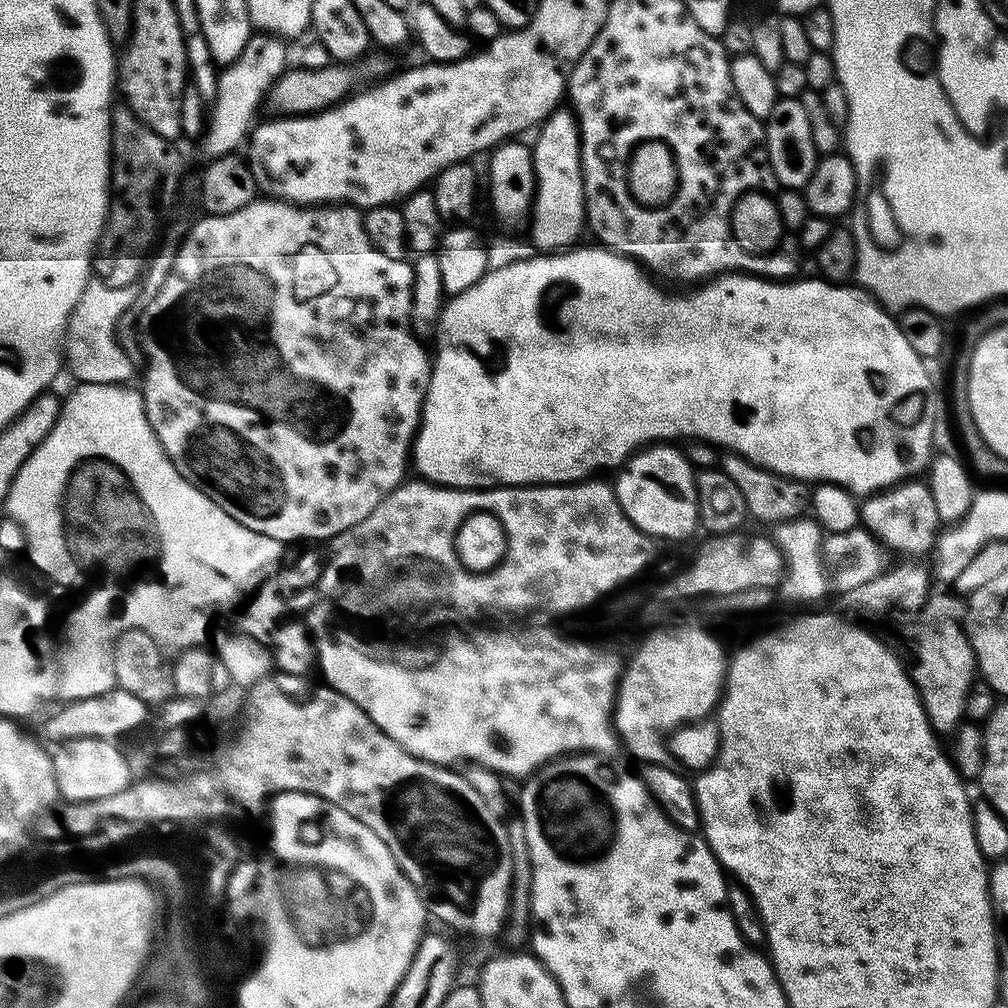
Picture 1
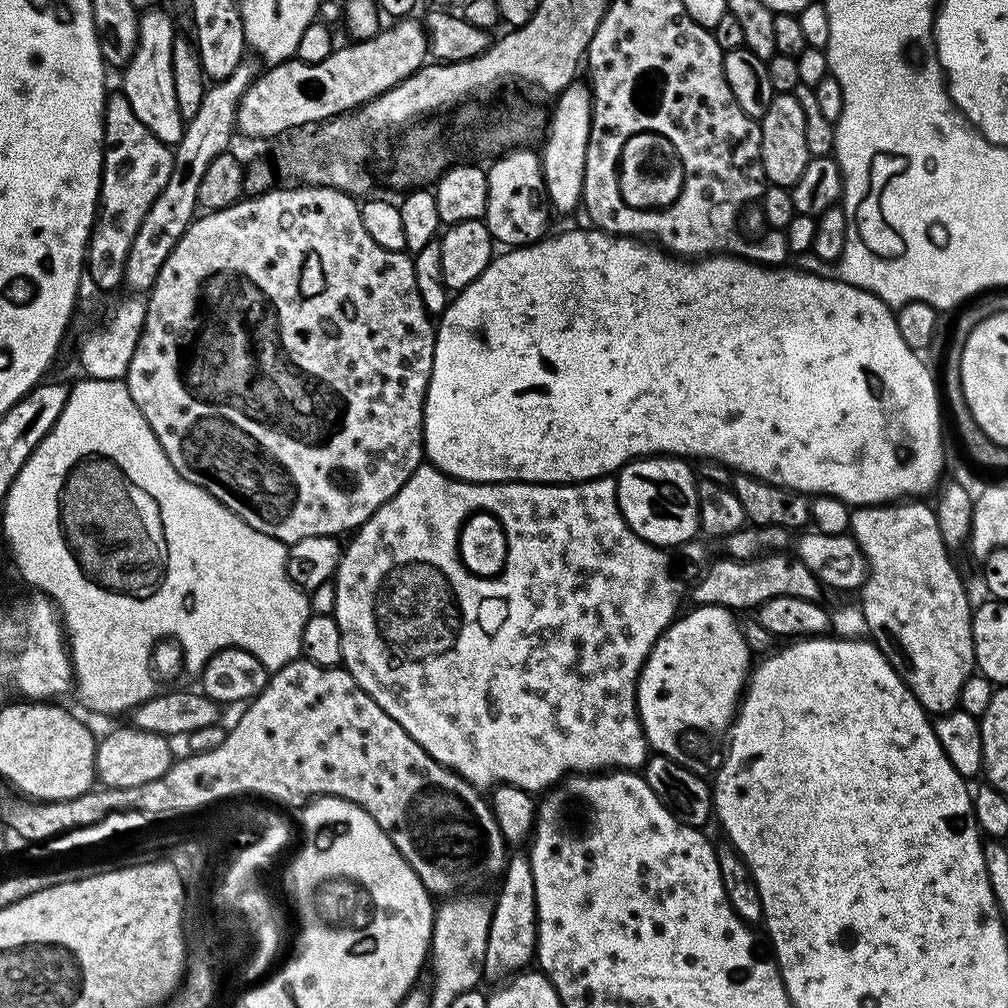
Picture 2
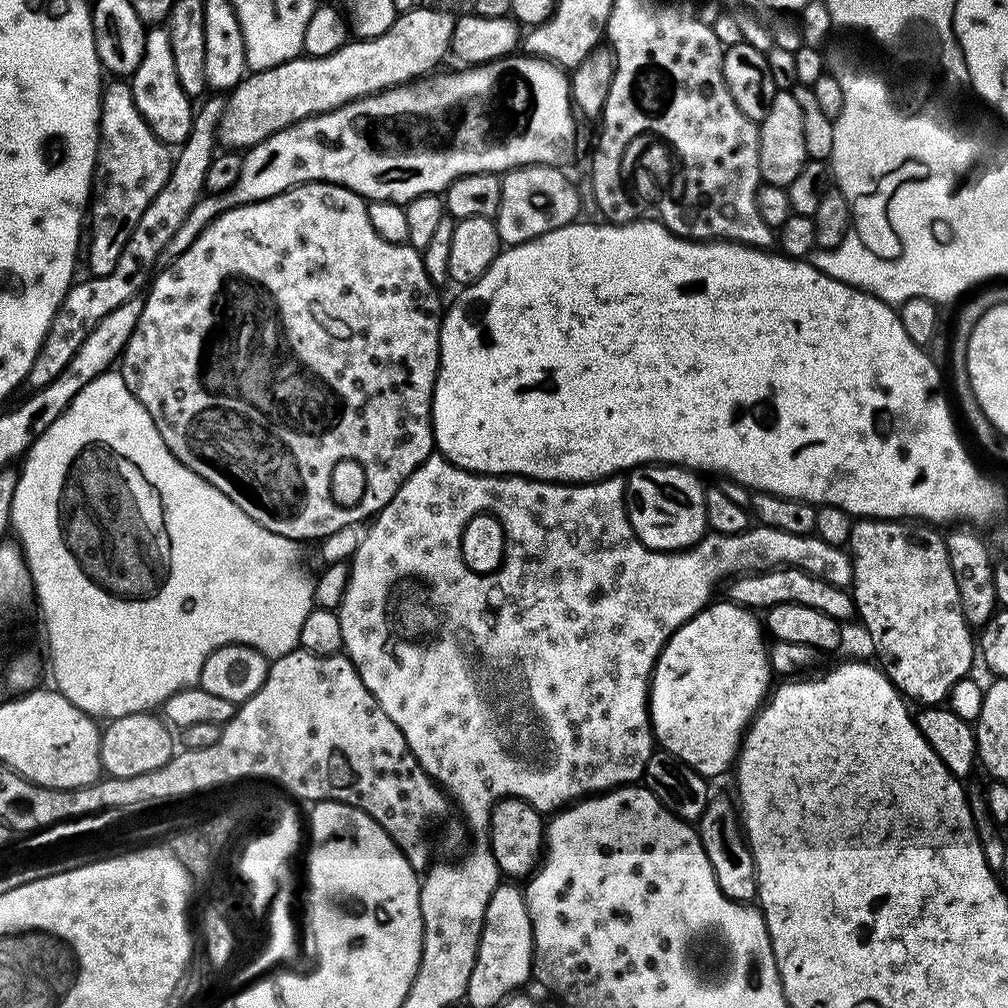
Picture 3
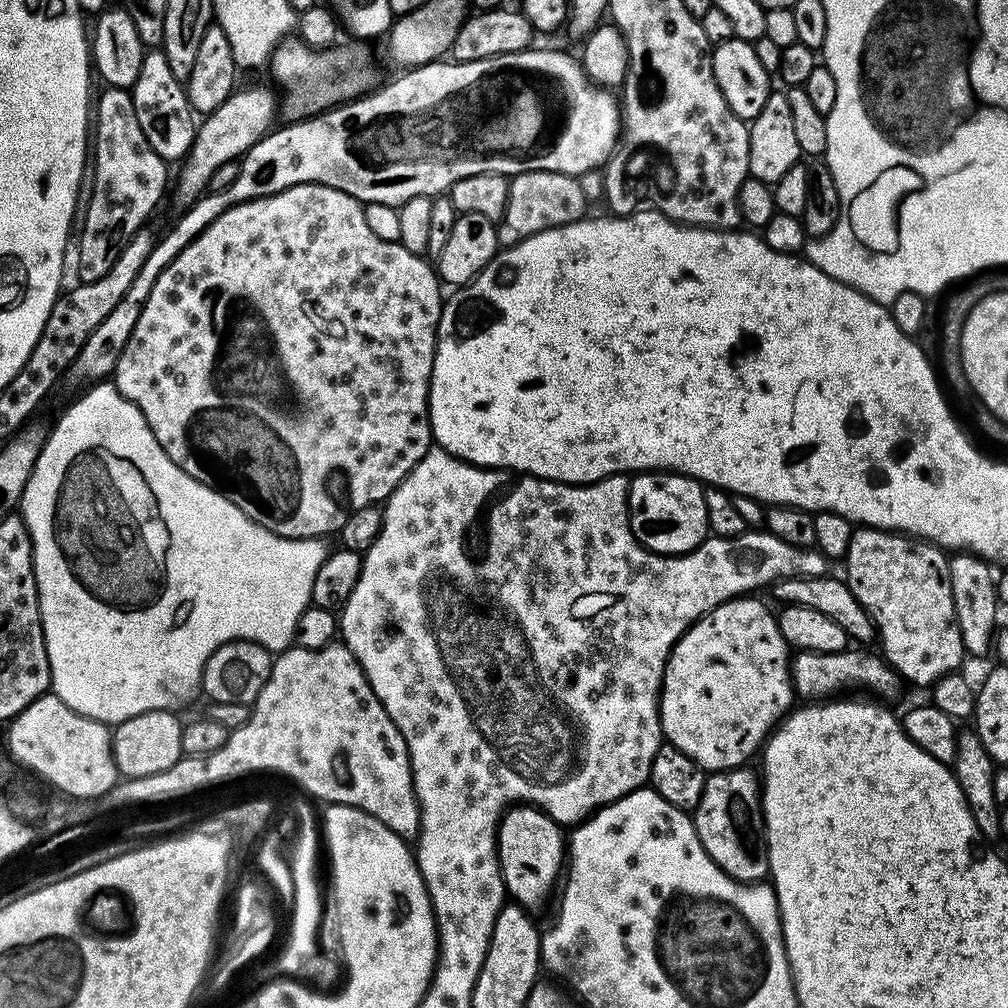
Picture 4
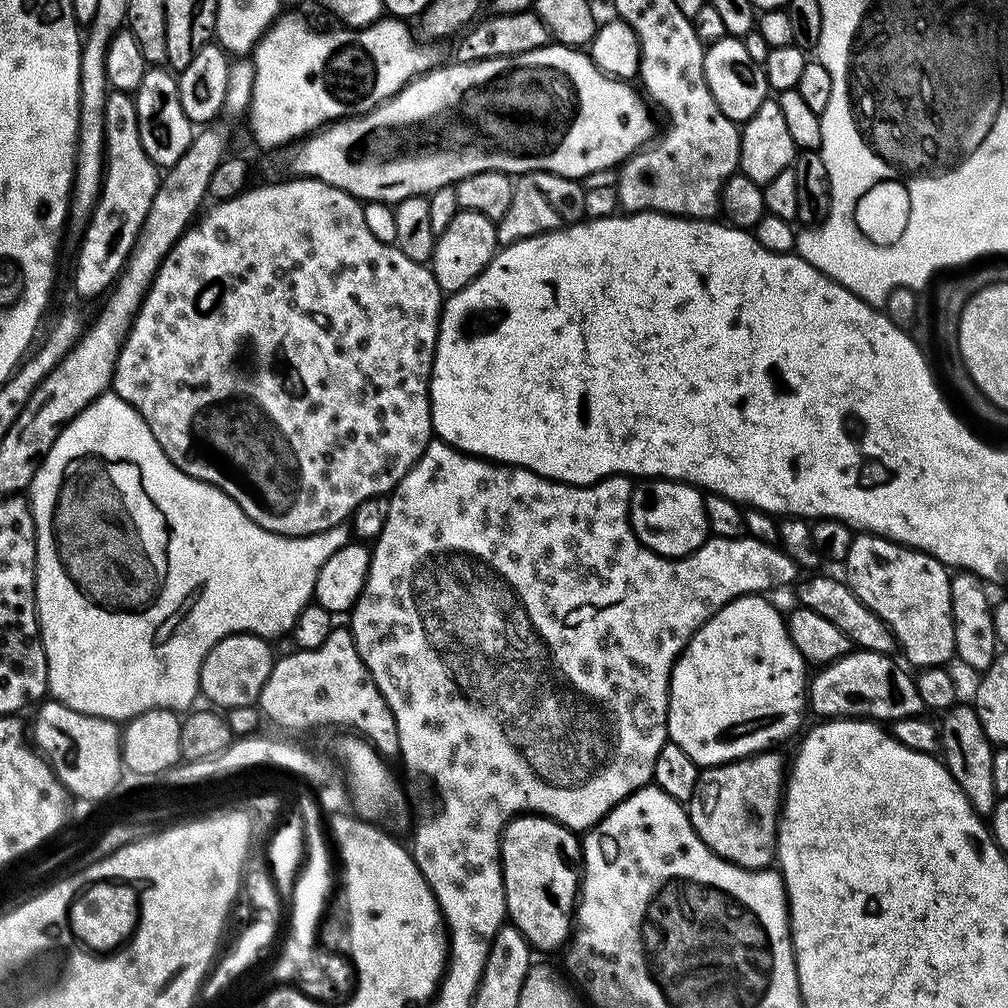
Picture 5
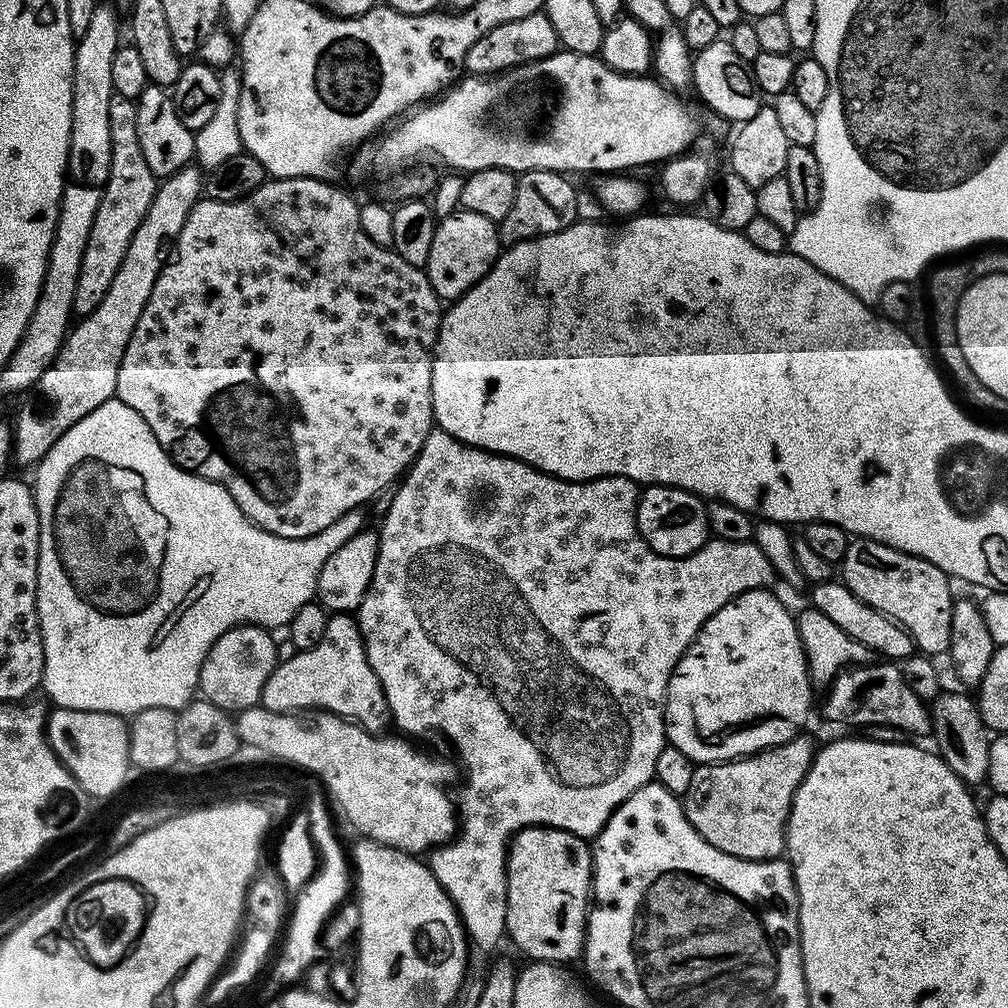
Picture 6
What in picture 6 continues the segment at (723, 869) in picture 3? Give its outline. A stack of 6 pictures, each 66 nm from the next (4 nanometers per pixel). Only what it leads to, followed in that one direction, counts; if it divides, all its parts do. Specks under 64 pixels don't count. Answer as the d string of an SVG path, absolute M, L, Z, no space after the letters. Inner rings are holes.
M801 734L775 748L766 748L751 756L739 760L725 760L719 764L702 764L694 770L694 778L690 778L690 790L682 798L686 818L698 830L710 846L722 850L731 856L743 860L774 860L783 857L788 839L788 819L792 813L792 803L796 791L806 778L813 760L816 758L818 744Z

